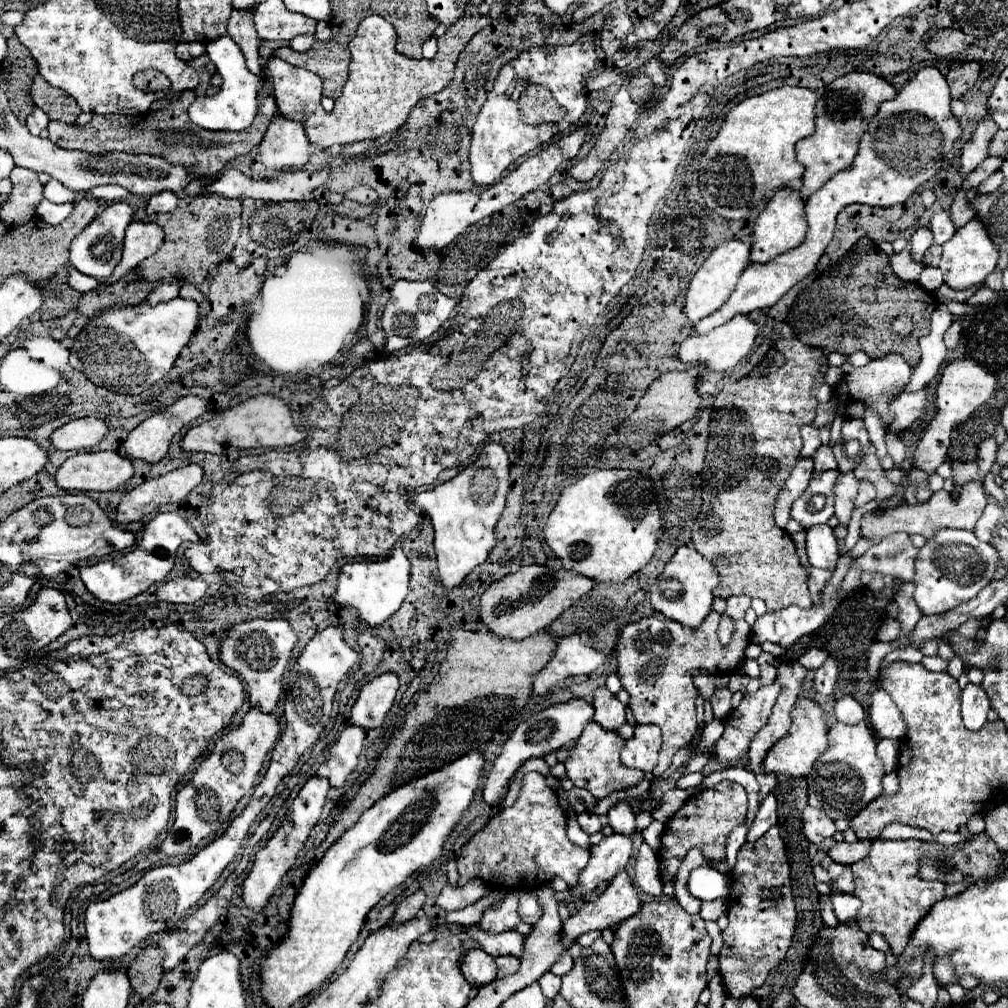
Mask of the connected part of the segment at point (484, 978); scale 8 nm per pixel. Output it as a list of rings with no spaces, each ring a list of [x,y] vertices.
[[[471,949],[465,953],[463,963],[461,963],[461,971],[465,975],[465,979],[473,985],[473,987],[483,987],[491,981],[495,981],[497,975],[497,965],[495,959],[491,955],[487,955],[481,949]]]

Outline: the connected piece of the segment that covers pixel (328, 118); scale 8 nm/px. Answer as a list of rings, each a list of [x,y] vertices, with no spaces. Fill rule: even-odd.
[[[377,15],[365,17],[357,27],[355,37],[349,41],[349,51],[351,51],[349,79],[343,85],[341,97],[335,101],[335,109],[328,113],[321,107],[319,75],[271,57],[267,73],[275,89],[273,97],[277,109],[281,115],[289,119],[305,121],[309,141],[323,149],[335,145],[349,145],[357,141],[377,141],[387,133],[399,131],[405,125],[411,109],[423,97],[439,93],[451,85],[453,69],[459,53],[465,49],[471,37],[487,25],[489,25],[489,17],[481,17],[481,15],[461,17],[457,23],[453,23],[447,29],[445,35],[439,37],[439,53],[433,59],[407,59],[395,49],[397,35],[393,25]],[[389,105],[391,105],[389,121],[381,121],[383,107]]]

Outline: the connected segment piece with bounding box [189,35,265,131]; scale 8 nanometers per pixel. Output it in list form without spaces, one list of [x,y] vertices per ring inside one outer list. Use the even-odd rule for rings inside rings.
[[[219,37],[207,43],[207,57],[216,67],[216,72],[223,77],[223,85],[217,95],[205,97],[199,95],[191,107],[189,107],[189,119],[211,131],[243,131],[247,129],[255,115],[257,115],[257,101],[259,101],[259,89],[265,85],[263,75],[255,75],[245,65],[245,55],[241,53],[241,47],[229,37]]]

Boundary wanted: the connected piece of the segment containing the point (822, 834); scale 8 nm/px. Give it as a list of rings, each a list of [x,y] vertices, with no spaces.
[[[807,807],[805,809],[805,837],[811,841],[811,843],[823,843],[825,839],[833,837],[835,835],[835,823],[825,815],[821,813],[819,809],[813,809],[813,807]]]

